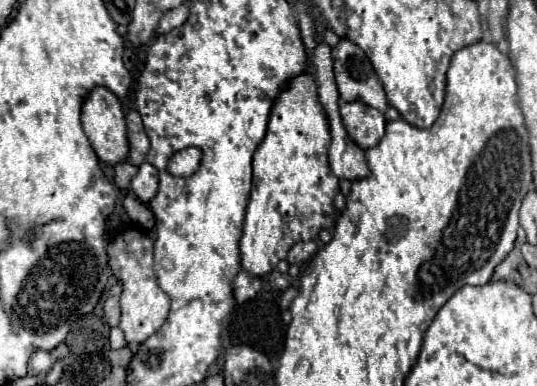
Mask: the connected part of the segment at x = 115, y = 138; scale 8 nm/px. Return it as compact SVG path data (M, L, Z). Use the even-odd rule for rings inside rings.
M93 87L83 103L81 109L81 123L83 123L83 131L89 137L97 157L103 163L115 165L119 161L127 159L127 151L129 151L129 143L127 143L127 127L125 127L125 115L121 109L121 103L117 99L115 93L111 93L107 87Z

